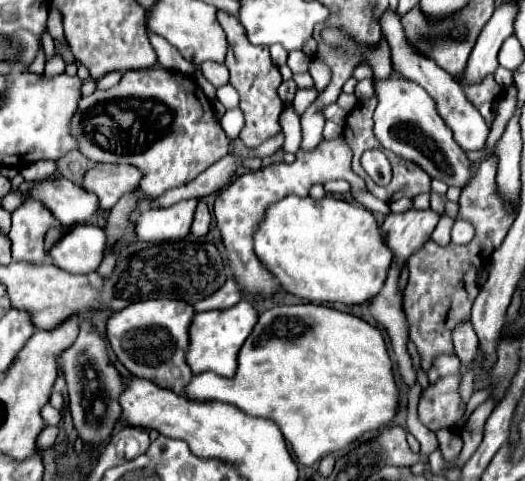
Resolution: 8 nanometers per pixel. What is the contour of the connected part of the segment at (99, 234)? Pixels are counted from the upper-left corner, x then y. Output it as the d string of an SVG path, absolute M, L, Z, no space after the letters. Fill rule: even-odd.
M78 224L50 248L52 264L70 274L90 274L98 268L106 248L104 230L94 224Z

